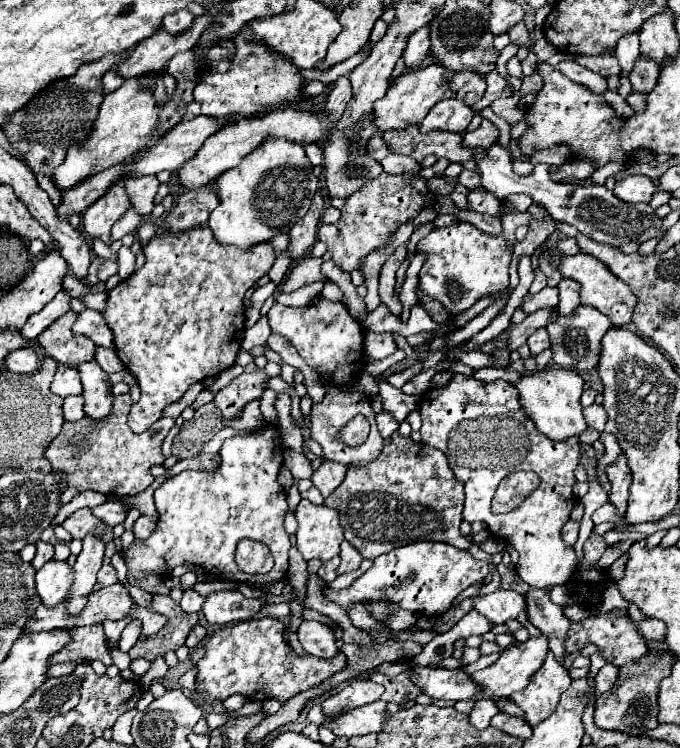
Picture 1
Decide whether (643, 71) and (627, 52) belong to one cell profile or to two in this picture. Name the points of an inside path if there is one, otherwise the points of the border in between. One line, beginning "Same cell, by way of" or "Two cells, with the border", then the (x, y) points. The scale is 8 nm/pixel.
Two cells, with the border (629, 78), (629, 74), (632, 72), (632, 69), (634, 68), (636, 61), (641, 56)

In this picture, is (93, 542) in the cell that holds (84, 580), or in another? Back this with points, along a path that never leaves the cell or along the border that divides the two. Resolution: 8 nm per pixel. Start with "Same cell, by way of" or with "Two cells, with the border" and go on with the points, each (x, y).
Same cell, by way of (89, 545)

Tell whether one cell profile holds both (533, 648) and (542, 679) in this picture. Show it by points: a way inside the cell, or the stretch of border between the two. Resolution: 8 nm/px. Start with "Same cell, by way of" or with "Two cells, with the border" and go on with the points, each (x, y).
Two cells, with the border (509, 699), (514, 693), (522, 692), (528, 686), (532, 675), (544, 664), (548, 653)

